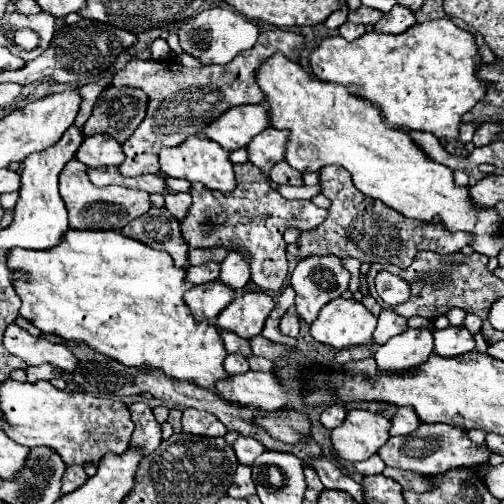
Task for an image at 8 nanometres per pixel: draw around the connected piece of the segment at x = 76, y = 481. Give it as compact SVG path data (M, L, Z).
M67 466L65 474L63 474L63 494L77 490L79 486L85 484L85 480L87 480L87 474L85 474L83 466Z

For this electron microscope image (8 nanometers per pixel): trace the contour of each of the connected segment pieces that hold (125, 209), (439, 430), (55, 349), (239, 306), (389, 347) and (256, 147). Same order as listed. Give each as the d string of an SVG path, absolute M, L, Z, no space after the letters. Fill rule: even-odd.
M71 158L59 174L59 190L61 190L61 198L63 198L67 212L69 212L71 228L75 228L75 230L115 230L115 232L121 232L121 228L125 224L129 224L133 218L141 216L143 212L147 212L151 208L147 192L129 190L129 188L123 188L123 186L97 188L95 184L91 184L87 170L89 170L87 164L83 164L77 158Z
M421 424L411 436L391 436L381 448L379 456L387 466L411 470L425 476L437 476L459 466L479 466L485 464L491 450L487 446L475 446L467 432L461 428L451 428L447 424Z
M11 324L7 328L3 344L11 354L19 356L27 366L53 364L67 374L75 372L75 368L79 366L79 360L67 350L65 344L53 344L43 336L31 336L17 324Z
M263 290L241 292L215 320L217 330L235 332L241 338L255 338L261 334L267 316L275 308L275 302Z
M413 330L393 336L373 354L379 372L405 374L427 362L433 352L433 336L429 330Z
M269 128L267 132L261 132L259 136L255 136L255 140L251 140L251 144L247 144L249 160L263 172L263 176L267 180L271 180L269 178L271 168L285 158L287 144L289 144L287 130Z

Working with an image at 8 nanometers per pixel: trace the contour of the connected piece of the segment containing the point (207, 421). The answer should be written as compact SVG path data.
M185 408L181 422L183 422L183 432L187 434L197 434L197 436L225 436L227 434L227 428L219 422L219 418L203 410Z

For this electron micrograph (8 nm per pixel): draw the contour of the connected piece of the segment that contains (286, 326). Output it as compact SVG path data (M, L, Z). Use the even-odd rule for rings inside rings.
M283 314L281 322L279 322L279 332L295 338L299 334L299 318L295 314Z

